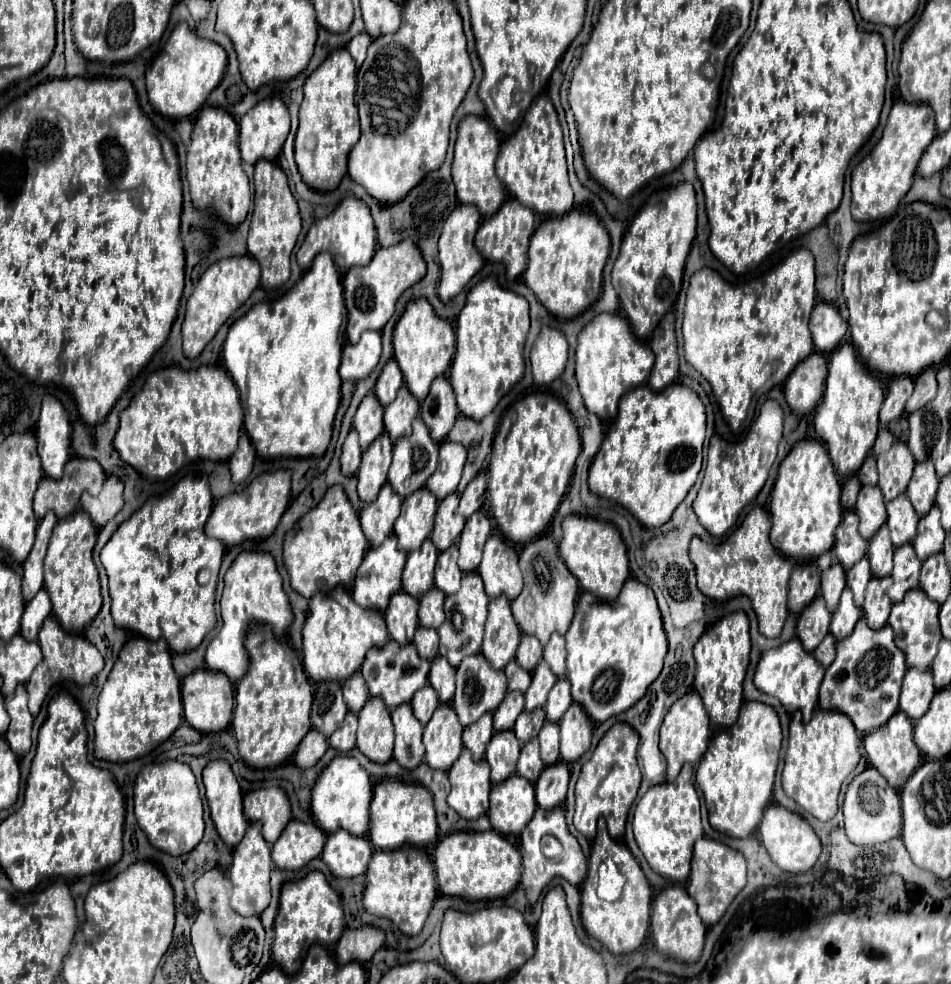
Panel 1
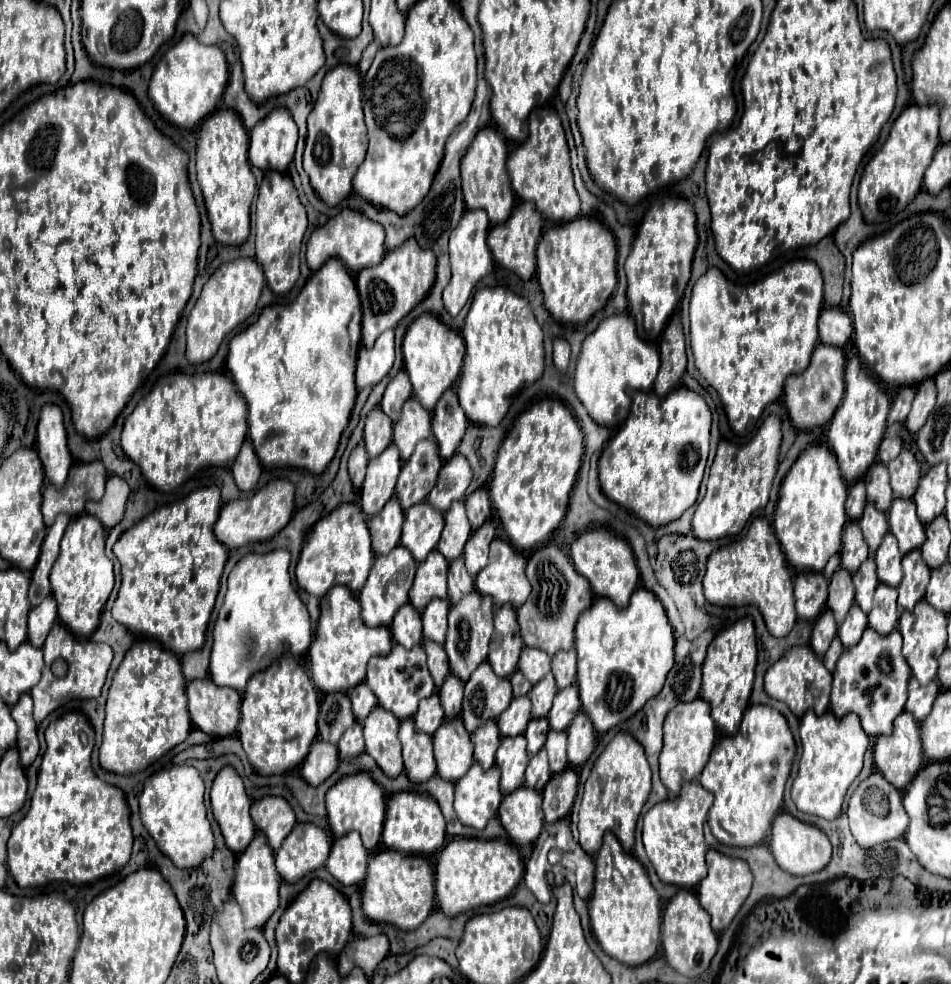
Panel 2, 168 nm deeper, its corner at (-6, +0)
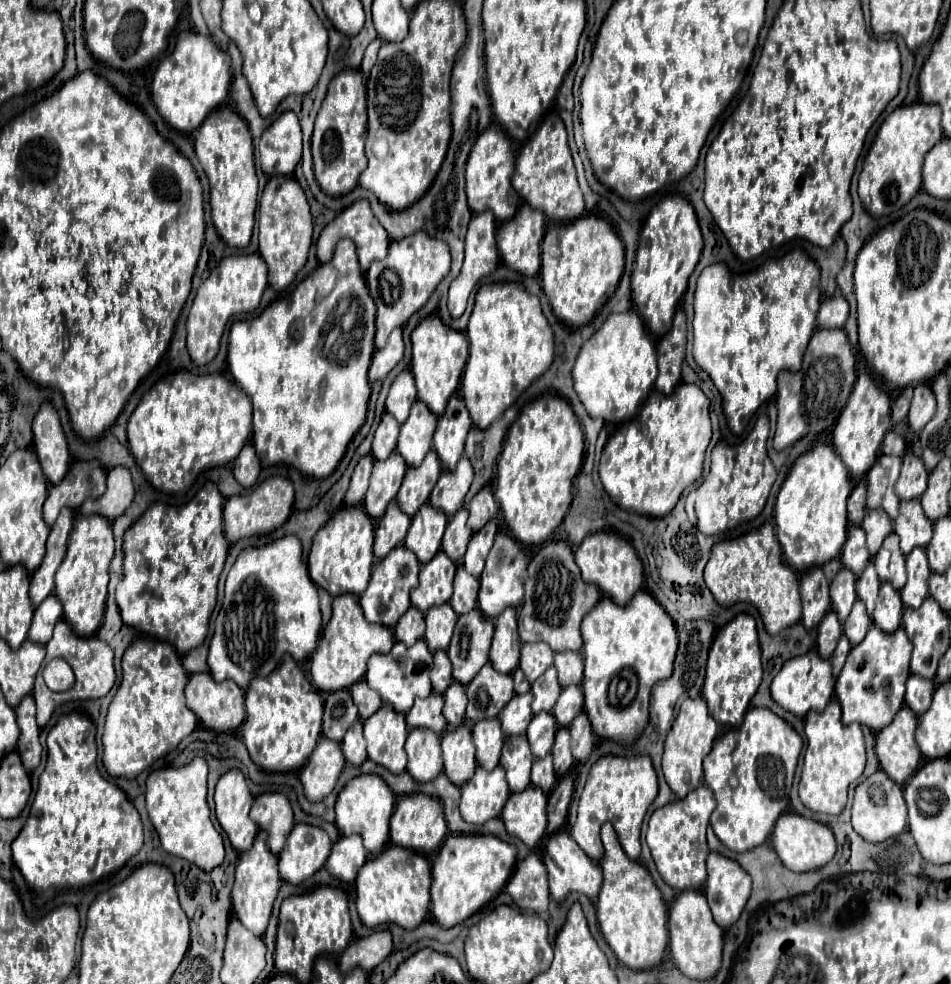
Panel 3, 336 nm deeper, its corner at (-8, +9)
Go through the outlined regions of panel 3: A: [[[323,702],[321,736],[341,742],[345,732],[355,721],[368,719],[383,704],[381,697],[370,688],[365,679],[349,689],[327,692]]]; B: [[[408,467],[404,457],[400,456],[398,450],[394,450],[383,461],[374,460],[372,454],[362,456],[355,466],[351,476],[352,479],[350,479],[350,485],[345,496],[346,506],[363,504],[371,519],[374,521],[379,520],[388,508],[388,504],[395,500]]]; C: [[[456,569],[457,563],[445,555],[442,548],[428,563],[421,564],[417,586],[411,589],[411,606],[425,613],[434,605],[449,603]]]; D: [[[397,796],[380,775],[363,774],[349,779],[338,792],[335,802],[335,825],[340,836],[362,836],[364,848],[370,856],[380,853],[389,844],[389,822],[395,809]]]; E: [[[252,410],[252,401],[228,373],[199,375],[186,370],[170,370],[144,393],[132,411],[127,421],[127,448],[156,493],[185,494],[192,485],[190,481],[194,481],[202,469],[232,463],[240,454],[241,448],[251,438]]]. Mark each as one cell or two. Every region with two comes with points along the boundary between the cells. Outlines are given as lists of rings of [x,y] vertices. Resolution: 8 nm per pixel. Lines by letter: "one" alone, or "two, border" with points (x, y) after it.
A: two, border (349, 689), (354, 703), (359, 717)
B: two, border (374, 460), (368, 486), (362, 500), (363, 503)
C: one
D: one
E: one

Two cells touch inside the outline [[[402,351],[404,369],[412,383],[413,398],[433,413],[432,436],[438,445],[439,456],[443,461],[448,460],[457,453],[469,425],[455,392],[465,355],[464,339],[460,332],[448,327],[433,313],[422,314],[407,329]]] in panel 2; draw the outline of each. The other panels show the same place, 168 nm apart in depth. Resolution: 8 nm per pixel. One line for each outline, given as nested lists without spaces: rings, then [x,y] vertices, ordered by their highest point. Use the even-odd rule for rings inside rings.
[[[433,313],[422,314],[407,329],[402,341],[404,369],[413,388],[413,398],[425,410],[433,413],[442,393],[456,388],[459,381],[464,355],[465,342],[460,332],[448,327]]]
[[[455,388],[442,393],[433,411],[431,429],[435,443],[438,445],[439,456],[448,460],[457,453],[457,448],[465,436],[469,420],[458,403]]]

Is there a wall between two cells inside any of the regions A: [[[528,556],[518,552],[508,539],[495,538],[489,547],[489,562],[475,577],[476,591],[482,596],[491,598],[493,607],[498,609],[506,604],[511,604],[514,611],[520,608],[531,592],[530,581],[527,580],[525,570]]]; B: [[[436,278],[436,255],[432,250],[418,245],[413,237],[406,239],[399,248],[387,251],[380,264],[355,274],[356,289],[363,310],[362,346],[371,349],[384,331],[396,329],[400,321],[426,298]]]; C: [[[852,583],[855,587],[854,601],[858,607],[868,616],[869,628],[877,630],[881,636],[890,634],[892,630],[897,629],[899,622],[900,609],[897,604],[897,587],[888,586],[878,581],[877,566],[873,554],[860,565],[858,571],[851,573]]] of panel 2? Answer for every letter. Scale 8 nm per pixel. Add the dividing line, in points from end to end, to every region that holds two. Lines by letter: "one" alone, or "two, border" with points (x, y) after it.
A: one
B: one
C: two, border (881, 583), (874, 590), (872, 606), (867, 615)

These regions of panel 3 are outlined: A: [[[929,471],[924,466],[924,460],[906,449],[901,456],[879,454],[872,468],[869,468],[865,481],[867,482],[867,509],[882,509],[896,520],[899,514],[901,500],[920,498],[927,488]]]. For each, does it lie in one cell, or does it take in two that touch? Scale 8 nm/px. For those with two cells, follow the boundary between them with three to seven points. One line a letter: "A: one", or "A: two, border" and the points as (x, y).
A: two, border (902, 457), (894, 486), (894, 490), (900, 500)

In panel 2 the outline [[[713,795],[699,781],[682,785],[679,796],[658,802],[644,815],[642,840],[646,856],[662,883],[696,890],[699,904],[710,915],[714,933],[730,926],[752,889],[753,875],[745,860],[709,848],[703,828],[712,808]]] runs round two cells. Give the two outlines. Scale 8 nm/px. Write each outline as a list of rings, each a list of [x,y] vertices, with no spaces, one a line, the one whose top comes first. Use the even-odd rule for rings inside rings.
[[[699,781],[682,785],[679,796],[658,802],[644,815],[642,840],[646,856],[662,883],[676,887],[693,889],[707,875],[705,856],[708,852],[703,828],[707,823],[708,812],[712,808],[713,795],[700,785]]]
[[[711,848],[708,849],[705,861],[707,875],[700,881],[696,893],[702,909],[710,915],[710,923],[714,933],[719,934],[730,926],[742,904],[748,898],[750,889],[752,889],[753,875],[745,860],[726,856]]]

